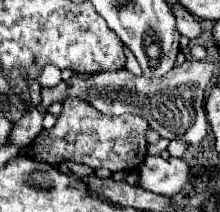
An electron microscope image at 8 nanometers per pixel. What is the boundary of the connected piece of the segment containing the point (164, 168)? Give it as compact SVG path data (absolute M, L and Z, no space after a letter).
M147 156L141 164L141 180L137 186L161 194L161 196L175 196L187 184L191 176L191 166L183 158L161 158L161 156Z

